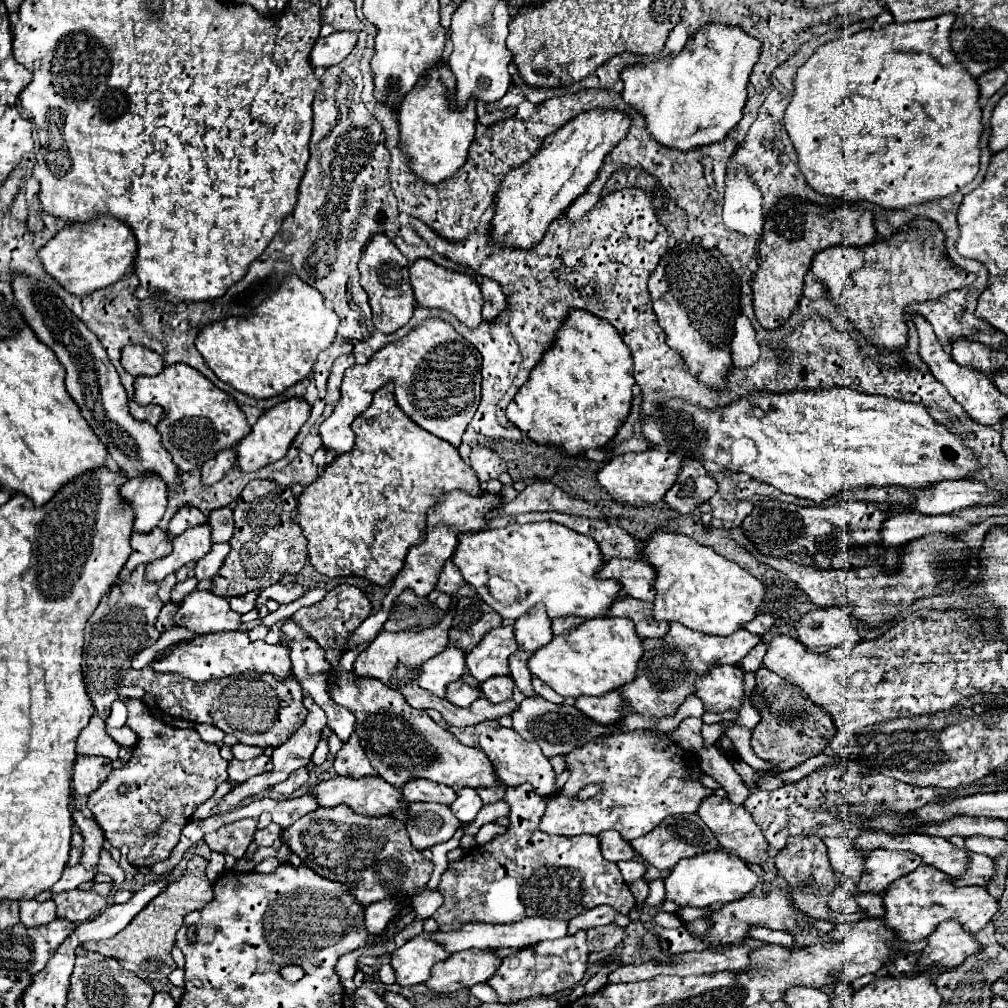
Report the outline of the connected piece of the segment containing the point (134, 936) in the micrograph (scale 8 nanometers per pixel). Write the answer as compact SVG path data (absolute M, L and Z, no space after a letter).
M194 856L188 862L188 868L184 870L184 874L176 882L168 884L164 892L158 894L142 912L138 912L138 916L134 916L134 920L122 932L118 932L108 940L86 942L84 948L116 960L124 960L126 970L134 972L142 980L154 982L168 976L176 968L176 962L172 960L170 950L172 950L176 932L182 926L184 916L192 910L204 908L212 900L212 882L206 878L206 872L204 872L206 864L208 864L206 858Z

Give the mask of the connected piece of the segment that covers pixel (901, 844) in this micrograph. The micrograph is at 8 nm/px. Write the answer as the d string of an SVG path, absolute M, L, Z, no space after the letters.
M872 832L862 834L856 838L854 844L858 850L874 850L874 848L888 848L888 850L910 850L922 856L924 864L936 866L944 874L958 878L966 872L966 848L956 848L948 838L926 836L926 834L904 834L904 836L890 836L886 832Z

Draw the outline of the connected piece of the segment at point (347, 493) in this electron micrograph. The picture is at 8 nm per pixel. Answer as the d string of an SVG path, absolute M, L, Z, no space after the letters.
M388 382L386 386L382 386L380 390L376 390L378 396L376 396L376 392L374 392L372 404L352 422L352 424L354 424L354 432L356 432L356 444L354 444L354 448L352 448L350 452L346 452L348 464L344 464L344 462L346 462L346 460L344 460L344 458L346 458L344 454L338 456L338 458L324 470L324 474L322 474L316 482L312 482L310 486L306 486L304 492L298 497L298 508L300 508L300 510L298 510L296 522L300 524L304 536L308 538L308 556L310 556L310 562L312 562L312 566L314 566L320 574L326 574L326 576L330 576L330 578L354 574L354 576L368 578L370 582L374 582L374 584L378 584L378 586L388 586L388 584L396 578L396 574L402 570L408 548L410 548L410 546L416 546L416 544L420 544L420 542L424 540L424 536L426 536L426 514L428 514L428 510L430 510L446 492L460 488L460 490L468 492L470 496L480 496L480 494L482 494L480 480L478 480L475 471L460 458L458 450L456 450L452 444L444 442L442 438L438 438L434 436L434 434L426 432L424 428L420 428L418 424L414 424L414 422L394 404L392 390L394 390L394 384L390 384L390 382Z

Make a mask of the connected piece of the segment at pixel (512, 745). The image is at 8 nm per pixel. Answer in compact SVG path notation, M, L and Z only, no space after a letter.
M486 720L484 724L476 724L476 726L470 726L470 728L450 728L450 732L462 744L482 748L486 752L486 756L490 758L490 762L494 764L494 770L496 770L498 778L506 786L520 786L524 782L530 782L534 786L534 792L538 792L540 796L550 796L550 794L556 794L558 792L554 768L552 768L550 760L542 754L540 746L536 742L526 742L514 730L502 728L494 720Z

